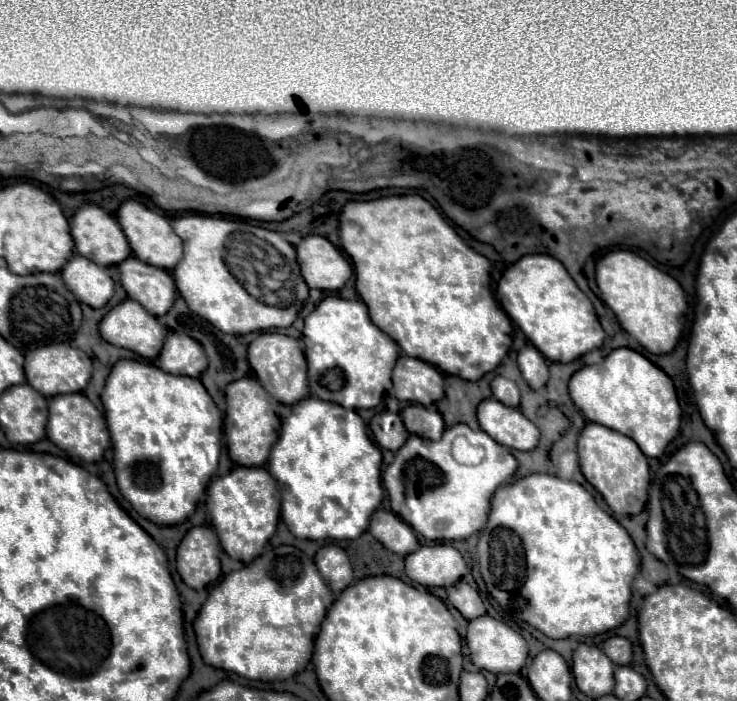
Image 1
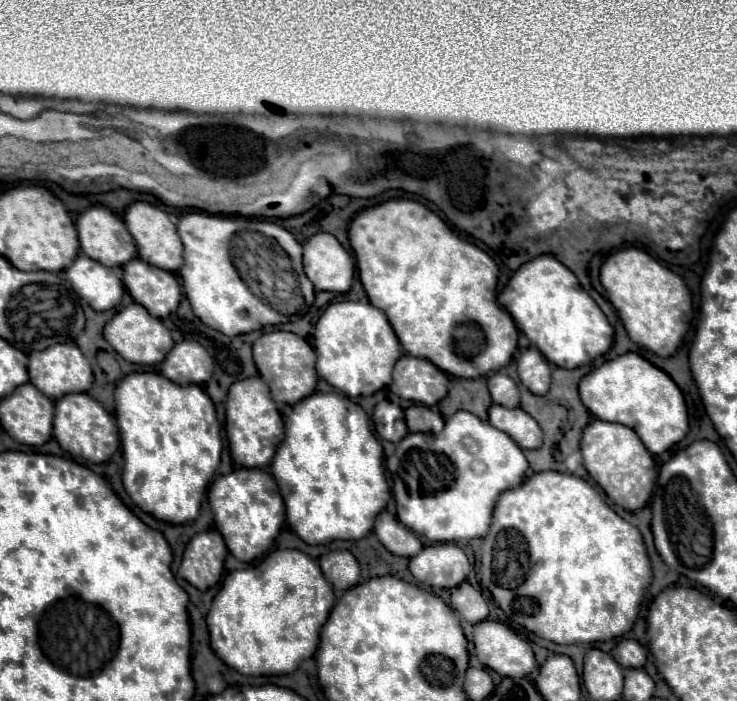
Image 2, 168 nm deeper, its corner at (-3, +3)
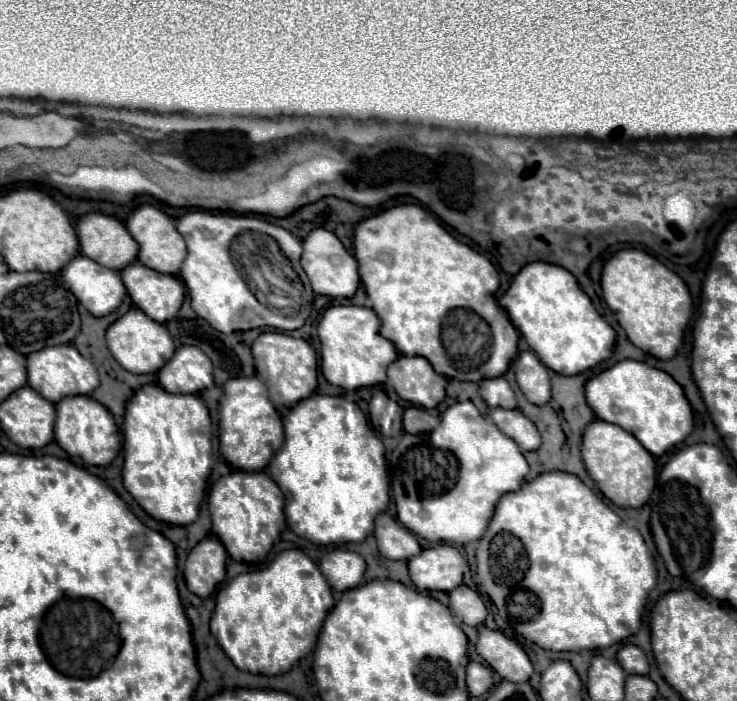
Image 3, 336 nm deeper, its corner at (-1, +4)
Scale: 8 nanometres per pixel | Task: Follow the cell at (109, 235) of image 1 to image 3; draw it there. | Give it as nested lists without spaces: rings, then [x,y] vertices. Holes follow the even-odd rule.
[[[88,213],[80,217],[76,233],[80,253],[104,267],[120,271],[126,263],[134,263],[138,257],[138,243],[134,243],[126,227],[110,215]]]

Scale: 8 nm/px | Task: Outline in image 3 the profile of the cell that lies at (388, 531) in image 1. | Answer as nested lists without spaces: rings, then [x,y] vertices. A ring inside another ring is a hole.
[[[388,513],[378,515],[374,525],[374,535],[378,541],[378,549],[386,559],[410,559],[422,551],[418,539],[412,531],[402,527]]]

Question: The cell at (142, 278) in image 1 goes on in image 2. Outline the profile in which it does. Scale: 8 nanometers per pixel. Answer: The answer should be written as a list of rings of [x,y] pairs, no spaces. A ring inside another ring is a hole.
[[[140,258],[130,260],[124,268],[124,284],[134,302],[144,304],[156,318],[166,318],[176,312],[182,300],[182,288],[172,272],[160,270]]]

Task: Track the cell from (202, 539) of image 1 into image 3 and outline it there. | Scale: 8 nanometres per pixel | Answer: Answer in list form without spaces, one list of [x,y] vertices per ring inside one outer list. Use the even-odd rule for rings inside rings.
[[[214,537],[202,539],[188,553],[188,559],[186,559],[184,577],[186,577],[188,589],[198,597],[208,597],[210,593],[214,593],[216,585],[224,581],[226,559],[228,559],[228,553],[218,539]]]

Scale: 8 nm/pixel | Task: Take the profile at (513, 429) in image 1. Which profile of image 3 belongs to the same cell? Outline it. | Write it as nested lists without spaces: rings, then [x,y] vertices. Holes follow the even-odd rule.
[[[496,407],[490,411],[490,419],[504,435],[514,439],[522,451],[536,451],[540,447],[540,433],[536,425],[518,409]]]

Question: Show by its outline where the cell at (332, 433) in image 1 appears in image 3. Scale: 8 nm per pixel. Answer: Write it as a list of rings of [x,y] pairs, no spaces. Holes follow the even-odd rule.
[[[312,395],[308,399],[302,399],[300,403],[296,403],[289,413],[283,418],[284,445],[282,449],[272,457],[270,465],[268,465],[268,474],[280,487],[280,491],[284,493],[284,499],[286,499],[286,507],[284,507],[284,513],[286,513],[286,521],[288,528],[298,537],[304,537],[316,545],[330,545],[330,543],[348,543],[348,541],[362,541],[366,539],[370,533],[372,533],[372,527],[374,527],[374,519],[376,515],[380,515],[386,507],[388,507],[390,501],[390,476],[388,475],[388,468],[386,465],[386,459],[384,456],[384,445],[376,435],[374,431],[368,427],[368,421],[362,413],[362,409],[356,405],[356,403],[350,403],[346,401],[344,397],[336,397],[336,395]]]

